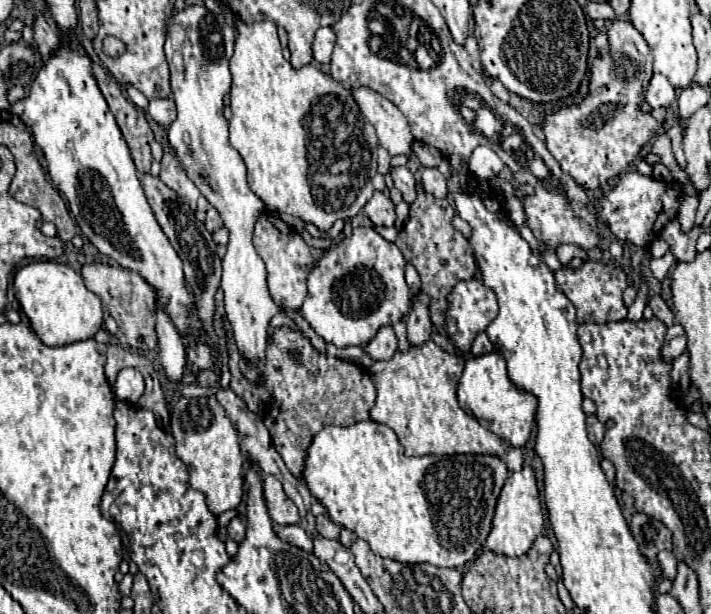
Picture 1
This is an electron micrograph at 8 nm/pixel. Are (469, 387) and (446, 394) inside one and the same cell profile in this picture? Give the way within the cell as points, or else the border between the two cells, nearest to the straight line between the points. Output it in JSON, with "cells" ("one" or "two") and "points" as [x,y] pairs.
{"cells":"two","points":[[466,357],[466,366],[457,388],[458,403],[465,412],[472,414],[482,427],[499,435],[509,446]]}

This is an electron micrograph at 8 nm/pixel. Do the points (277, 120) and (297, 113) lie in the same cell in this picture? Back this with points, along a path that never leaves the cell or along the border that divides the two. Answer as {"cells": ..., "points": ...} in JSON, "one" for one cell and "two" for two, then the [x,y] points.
{"cells":"one","points":[[285,117]]}

